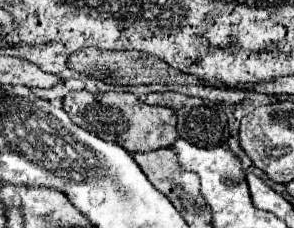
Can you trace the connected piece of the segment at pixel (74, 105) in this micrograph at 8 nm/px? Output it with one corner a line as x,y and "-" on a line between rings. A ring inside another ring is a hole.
87,90
69,92
63,100
65,112
69,118
89,130
91,134
117,142
129,152
147,152
147,150
159,150
159,148
171,148
173,142
179,138
177,134
177,116
173,110
165,106
149,106
143,100
139,100
135,94
129,92
97,92
91,94

